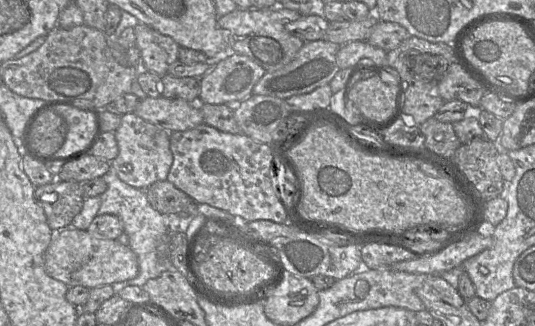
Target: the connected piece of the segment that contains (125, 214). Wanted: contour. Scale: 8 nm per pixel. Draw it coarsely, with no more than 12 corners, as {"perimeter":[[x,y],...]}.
{"perimeter":[[111,166],[98,214],[122,221],[142,287],[173,269],[169,237],[197,215],[160,214],[146,190],[122,182]]}

